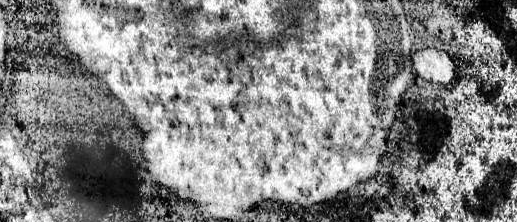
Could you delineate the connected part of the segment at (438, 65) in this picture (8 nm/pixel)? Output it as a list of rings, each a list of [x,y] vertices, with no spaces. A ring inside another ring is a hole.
[[[412,54],[414,72],[434,84],[448,84],[454,78],[454,62],[448,54]]]

